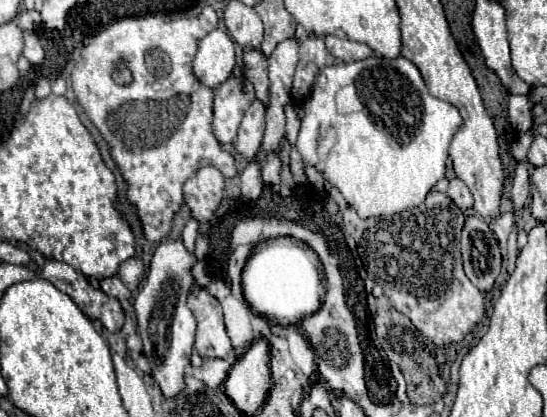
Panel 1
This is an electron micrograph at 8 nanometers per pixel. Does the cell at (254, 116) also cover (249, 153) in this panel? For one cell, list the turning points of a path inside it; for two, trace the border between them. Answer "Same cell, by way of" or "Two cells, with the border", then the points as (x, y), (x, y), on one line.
Same cell, by way of (252, 134)

